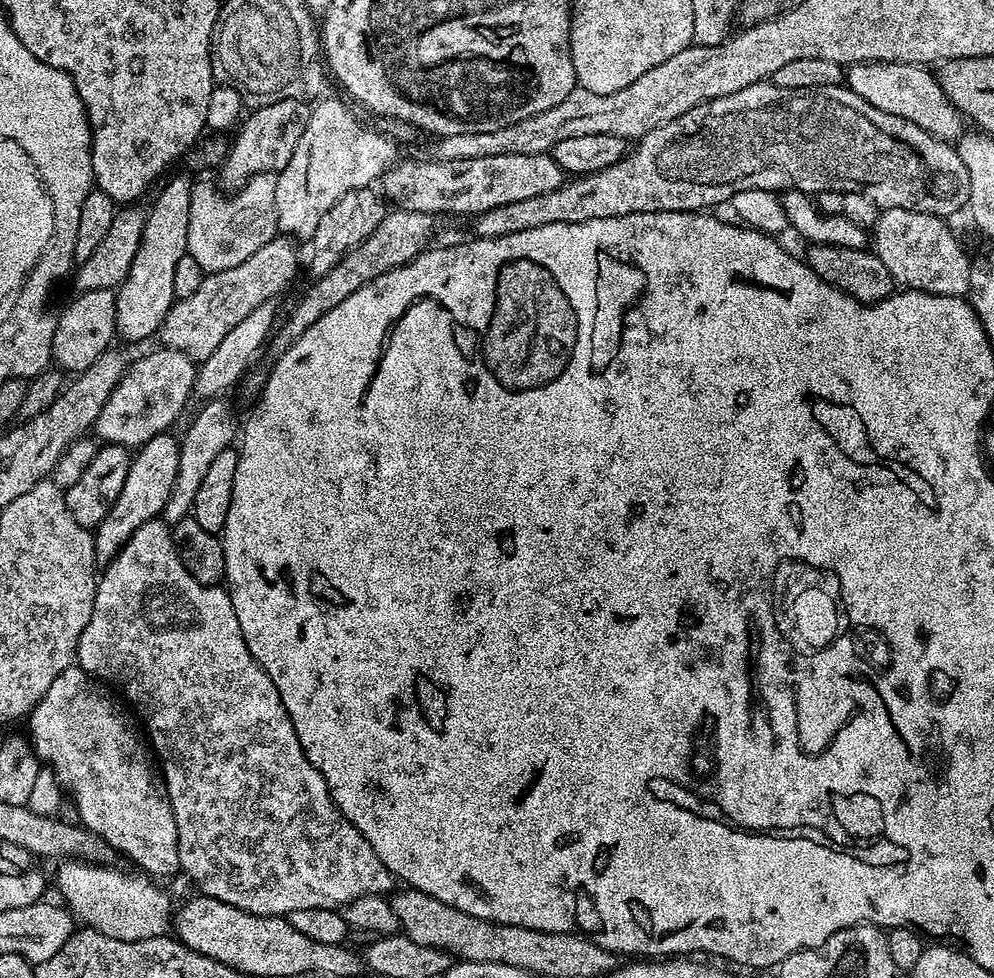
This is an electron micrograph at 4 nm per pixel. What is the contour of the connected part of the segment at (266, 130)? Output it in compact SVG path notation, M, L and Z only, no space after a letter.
M283 100L249 111L235 133L236 141L230 144L219 165L221 178L231 186L239 186L259 172L279 174L294 155L294 146L298 146L302 130L306 130L309 111L309 105L303 100Z

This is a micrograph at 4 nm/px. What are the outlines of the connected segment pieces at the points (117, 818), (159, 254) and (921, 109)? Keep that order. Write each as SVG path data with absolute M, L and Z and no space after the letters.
M78 666L62 670L62 674L58 674L58 678L54 678L54 683L50 686L50 690L46 690L46 694L39 700L36 707L28 713L26 717L26 723L28 723L27 735L30 737L31 745L34 747L39 759L46 762L47 767L51 768L52 773L56 775L56 780L60 783L61 789L67 793L70 800L76 803L76 812L80 815L78 820L83 827L87 828L89 832L95 833L96 836L103 838L119 855L121 852L122 855L129 856L134 863L141 867L139 868L141 871L153 877L161 878L160 876L166 876L170 872L174 872L174 874L179 873L178 826L174 822L174 810L170 806L170 798L164 785L163 775L158 771L158 764L154 759L154 753L147 739L142 735L133 713L119 699L116 701L111 694L113 695L101 681L97 680L95 676L89 676L87 672L82 671Z
M176 176L157 194L152 209L147 209L142 242L138 242L138 254L134 254L130 272L120 287L115 289L116 330L121 341L148 340L164 327L166 314L176 300L174 269L179 260L188 255L186 234L190 234L190 198L193 187L193 181Z
M883 62L854 64L847 69L846 86L854 94L866 98L866 102L870 102L872 106L878 106L880 110L886 110L890 114L898 114L900 118L922 126L935 136L956 138L965 131L966 124L959 109L946 98L939 80L927 67Z

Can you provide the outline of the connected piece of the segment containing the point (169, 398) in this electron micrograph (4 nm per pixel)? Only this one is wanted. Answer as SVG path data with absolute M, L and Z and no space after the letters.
M160 346L157 352L149 356L133 359L124 369L124 376L114 386L110 398L106 398L100 416L94 425L94 432L101 436L104 444L120 444L129 450L139 450L150 438L167 433L168 428L184 412L188 404L188 396L193 395L192 387L196 381L197 365L189 356L167 346Z

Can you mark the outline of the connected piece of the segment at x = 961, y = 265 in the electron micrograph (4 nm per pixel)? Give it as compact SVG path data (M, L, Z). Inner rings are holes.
M886 208L881 211L879 218L870 229L870 248L878 258L882 258L882 266L890 270L893 281L897 285L914 292L967 297L970 292L970 278L974 264L973 261L968 261L967 254L964 253L955 234L948 229L948 224L947 219L929 212Z

